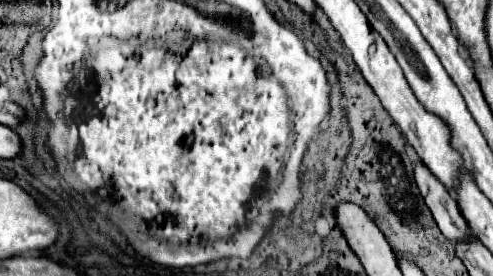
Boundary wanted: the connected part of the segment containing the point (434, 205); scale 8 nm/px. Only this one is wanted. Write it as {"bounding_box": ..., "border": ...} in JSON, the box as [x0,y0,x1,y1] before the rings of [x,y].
{"bounding_box":[413,161,471,241],"border":[[[421,161],[413,163],[413,173],[415,183],[425,199],[425,205],[431,209],[433,219],[437,221],[443,235],[449,241],[459,241],[467,233],[471,233],[459,207],[455,205],[455,199],[447,193],[447,189],[443,189],[443,185],[439,185],[439,179],[435,179],[435,175],[427,169],[427,165],[423,165]]]}

